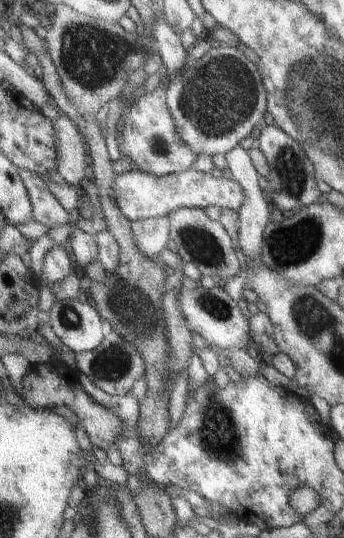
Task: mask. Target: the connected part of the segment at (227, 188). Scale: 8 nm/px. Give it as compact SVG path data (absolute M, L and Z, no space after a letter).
M190 168L167 176L153 176L136 170L115 174L112 182L113 202L116 209L130 223L136 220L167 216L180 208L207 208L219 206L222 209L238 210L243 204L244 194L233 180L224 177L216 179L211 173Z

